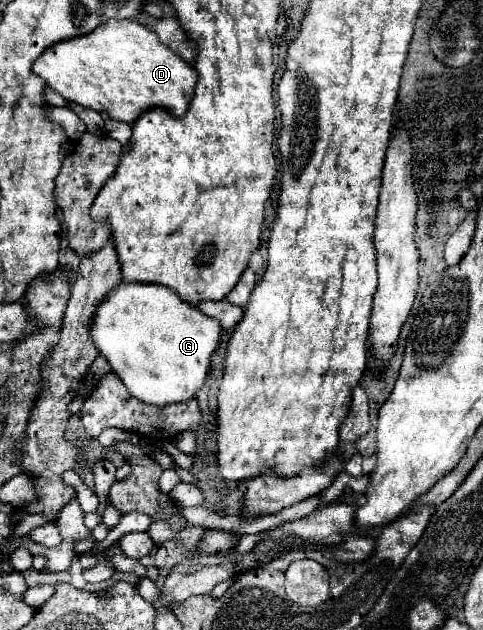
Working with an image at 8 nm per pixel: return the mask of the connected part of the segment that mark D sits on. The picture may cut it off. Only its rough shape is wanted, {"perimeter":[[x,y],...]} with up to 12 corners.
{"perimeter":[[137,20],[47,48],[65,100],[133,124],[181,118],[197,70]]}

